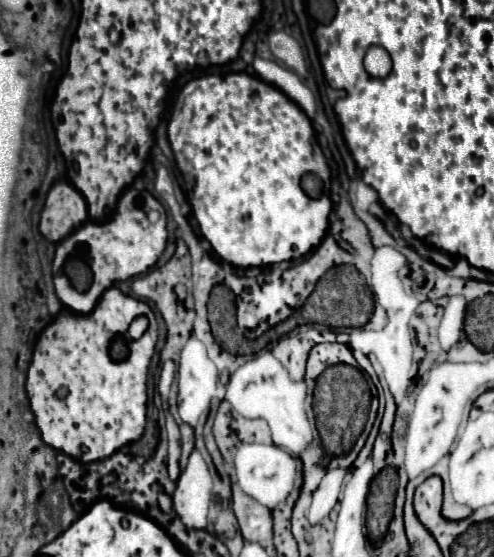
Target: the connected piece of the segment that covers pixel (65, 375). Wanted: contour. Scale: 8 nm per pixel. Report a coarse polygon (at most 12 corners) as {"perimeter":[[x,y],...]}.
{"perimeter":[[111,286],[41,332],[27,394],[41,438],[109,458],[147,421],[157,328]]}

